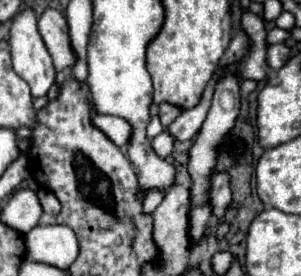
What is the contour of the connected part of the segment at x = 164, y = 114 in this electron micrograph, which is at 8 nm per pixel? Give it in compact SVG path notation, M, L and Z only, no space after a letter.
M160 104L160 112L158 112L158 116L160 116L162 126L168 128L168 124L172 124L172 120L174 120L180 112L182 112L182 110L176 108L176 106L172 106L172 104Z

